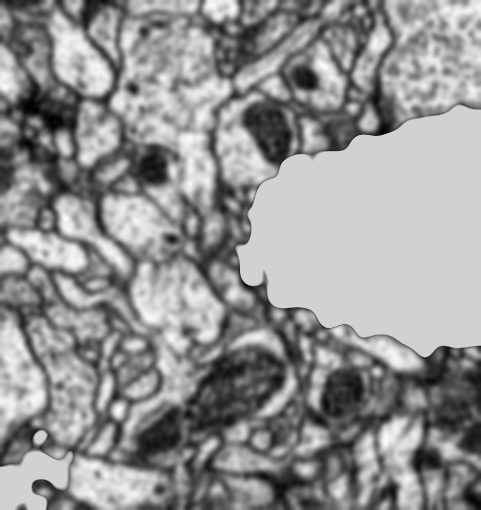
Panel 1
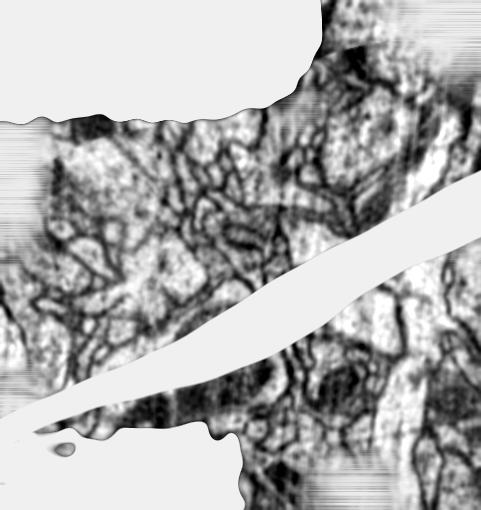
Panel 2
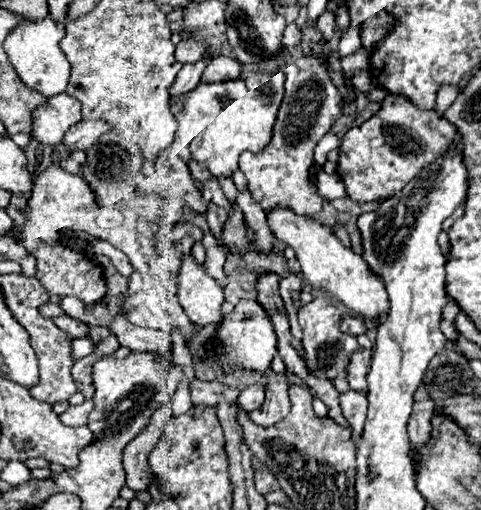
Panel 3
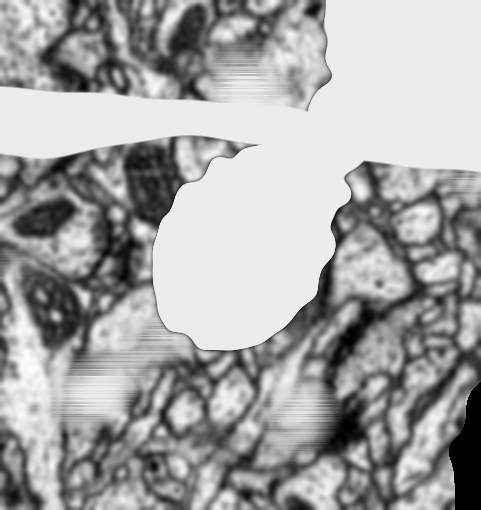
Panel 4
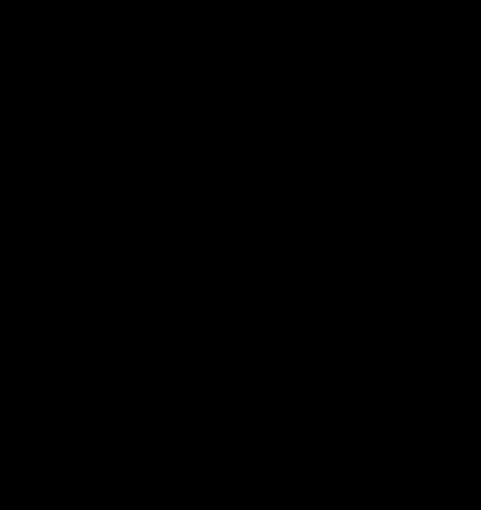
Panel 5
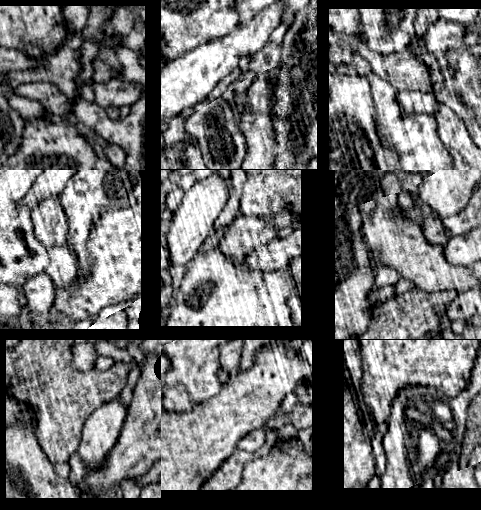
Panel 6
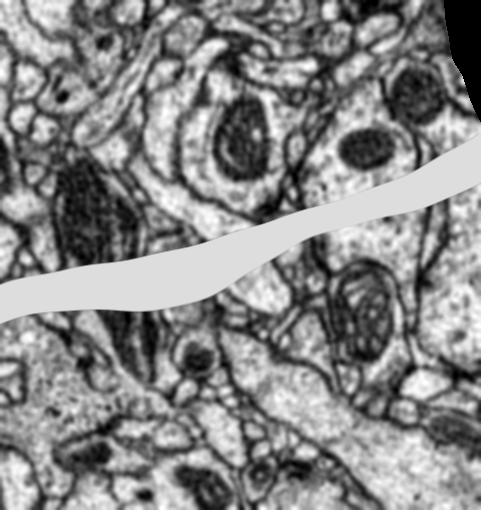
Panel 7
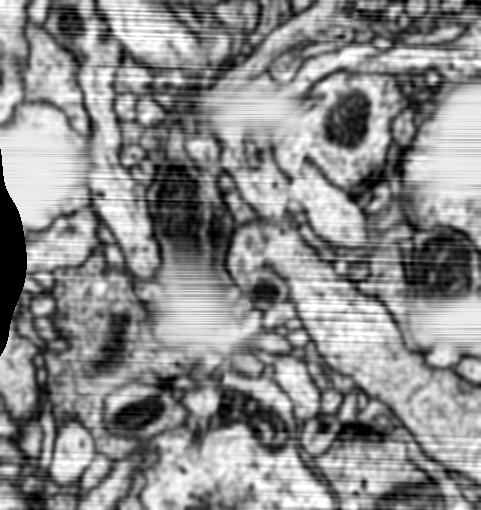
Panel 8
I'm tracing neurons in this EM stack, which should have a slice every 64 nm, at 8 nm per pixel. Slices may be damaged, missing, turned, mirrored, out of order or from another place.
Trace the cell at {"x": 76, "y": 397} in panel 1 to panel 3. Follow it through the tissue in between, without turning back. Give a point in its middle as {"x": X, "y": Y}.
{"x": 23, "y": 296}

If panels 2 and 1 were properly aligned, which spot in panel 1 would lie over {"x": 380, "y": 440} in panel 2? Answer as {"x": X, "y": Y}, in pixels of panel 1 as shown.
{"x": 388, "y": 448}

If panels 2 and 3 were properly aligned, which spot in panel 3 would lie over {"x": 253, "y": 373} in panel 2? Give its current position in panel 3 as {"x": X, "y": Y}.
{"x": 244, "y": 343}

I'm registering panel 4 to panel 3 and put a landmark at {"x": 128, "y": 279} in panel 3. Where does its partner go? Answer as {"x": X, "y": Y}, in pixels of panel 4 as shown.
{"x": 313, "y": 369}

